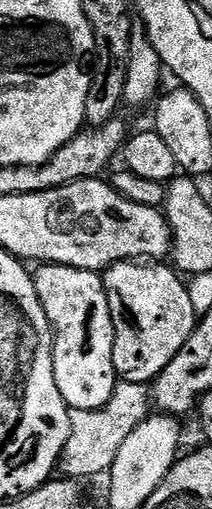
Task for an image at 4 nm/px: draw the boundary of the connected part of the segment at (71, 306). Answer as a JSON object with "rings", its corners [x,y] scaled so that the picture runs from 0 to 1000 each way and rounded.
{"rings":[[[208,521],[165,534],[170,574],[217,607],[217,623],[245,640],[255,670],[255,749],[274,749],[274,772],[340,807],[481,804],[519,788],[557,750],[538,725],[538,631],[519,623],[519,599],[500,583],[491,550],[448,532],[392,532],[344,525]]]}

